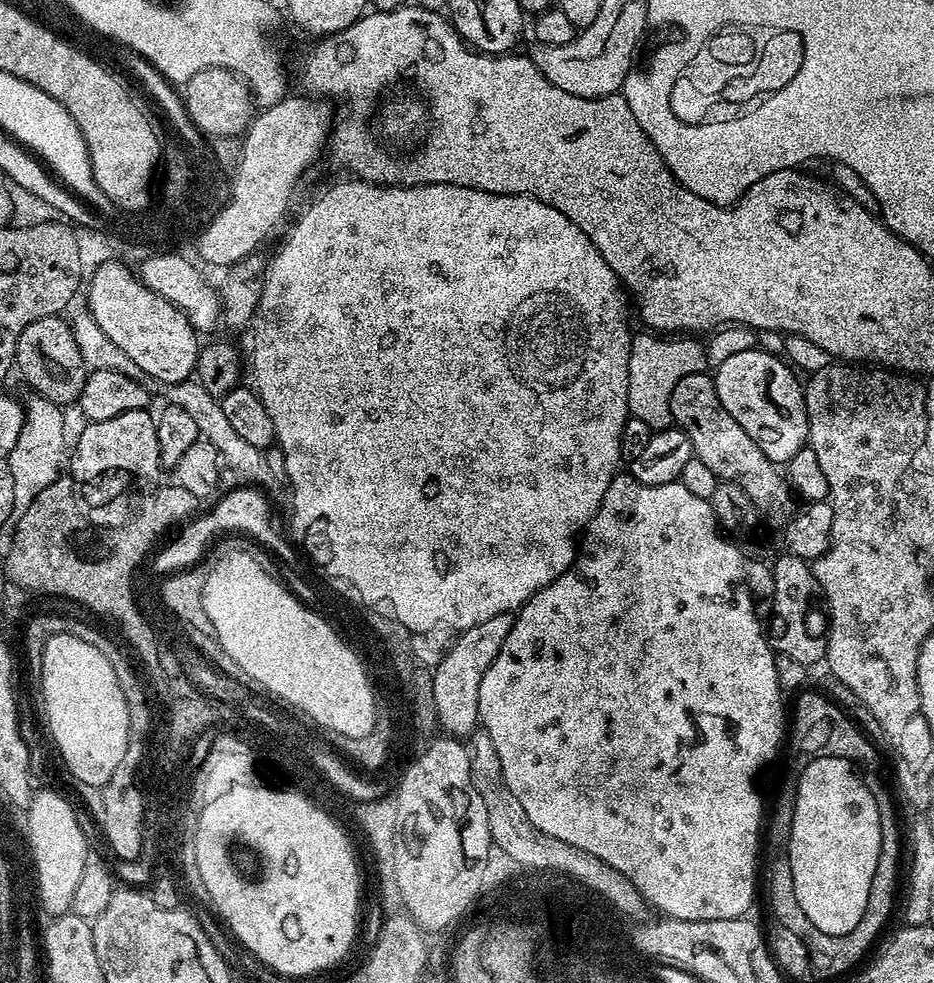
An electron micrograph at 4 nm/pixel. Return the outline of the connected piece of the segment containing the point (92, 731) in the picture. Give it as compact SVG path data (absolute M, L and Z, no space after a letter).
M58 634L51 636L46 642L42 654L42 674L38 677L39 695L47 712L52 715L52 729L58 733L60 748L65 748L68 762L65 769L74 769L82 774L82 782L99 786L107 785L108 780L122 761L126 753L128 740L128 710L126 698L123 697L122 688L114 674L114 666L90 642L82 642L82 638L74 638L74 634Z

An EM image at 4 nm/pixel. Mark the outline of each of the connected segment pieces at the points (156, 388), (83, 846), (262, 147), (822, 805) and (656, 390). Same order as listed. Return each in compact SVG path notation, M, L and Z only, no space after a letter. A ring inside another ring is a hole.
M81 310L76 317L71 317L70 323L74 338L82 350L82 362L86 362L89 370L93 372L97 372L98 370L114 370L114 374L126 374L126 378L130 378L134 382L141 384L148 391L149 397L156 398L156 396L161 396L161 401L176 404L182 410L186 410L186 414L190 414L190 418L194 418L194 426L198 426L201 437L210 441L215 446L223 467L242 478L243 480L241 481L243 483L263 486L267 491L280 490L283 487L285 489L287 485L285 458L280 448L274 446L266 453L261 448L251 446L250 442L243 441L235 433L234 429L231 428L226 414L222 411L219 399L214 398L200 384L199 380L189 378L177 384L167 384L158 378L150 378L150 374L146 374L146 370L142 370L142 366L135 364L119 348L117 343L102 330L102 326L98 326L98 322L94 322L91 312L87 310Z
M37 791L33 795L26 811L27 822L26 845L35 873L39 907L44 907L49 917L63 916L72 907L74 886L78 886L78 878L82 878L82 870L90 859L84 832L67 798L56 792Z
M292 94L285 95L284 99L280 100L274 106L263 109L253 119L252 123L248 125L246 131L242 136L242 147L239 149L239 164L236 168L236 175L232 180L232 191L228 198L227 204L221 209L215 218L210 221L206 226L206 230L199 234L198 241L200 241L200 256L208 264L225 264L225 266L231 266L237 264L240 260L246 259L247 256L253 255L257 251L256 248L268 235L272 232L272 227L279 222L284 216L284 211L288 208L288 203L292 200L292 191L296 188L296 183L300 180L300 175L315 162L320 156L320 151L325 151L326 145L330 140L330 133L334 127L334 112L332 116L333 105L331 103L325 102L320 98L309 98L307 95L299 94L300 96L292 96Z
M818 757L799 769L800 781L794 786L793 826L790 828L788 858L793 875L794 894L806 918L824 935L846 935L858 925L866 910L870 882L878 866L882 846L880 815L871 787L860 781L861 773L842 758Z
M643 331L633 335L630 346L628 411L634 418L642 418L653 432L661 432L663 428L673 427L670 394L674 394L674 386L678 386L686 374L709 371L708 350L696 338L669 338L664 334Z

